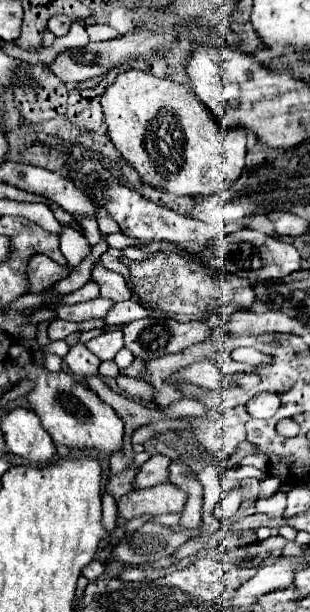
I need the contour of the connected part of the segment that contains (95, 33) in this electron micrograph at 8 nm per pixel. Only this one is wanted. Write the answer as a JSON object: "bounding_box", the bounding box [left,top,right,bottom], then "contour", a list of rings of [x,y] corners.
{"bounding_box":[86,24,118,42],"contour":[[[94,24],[94,26],[86,26],[86,32],[90,36],[90,40],[94,42],[102,42],[102,40],[112,40],[118,36],[118,32],[112,26],[106,24]]]}

